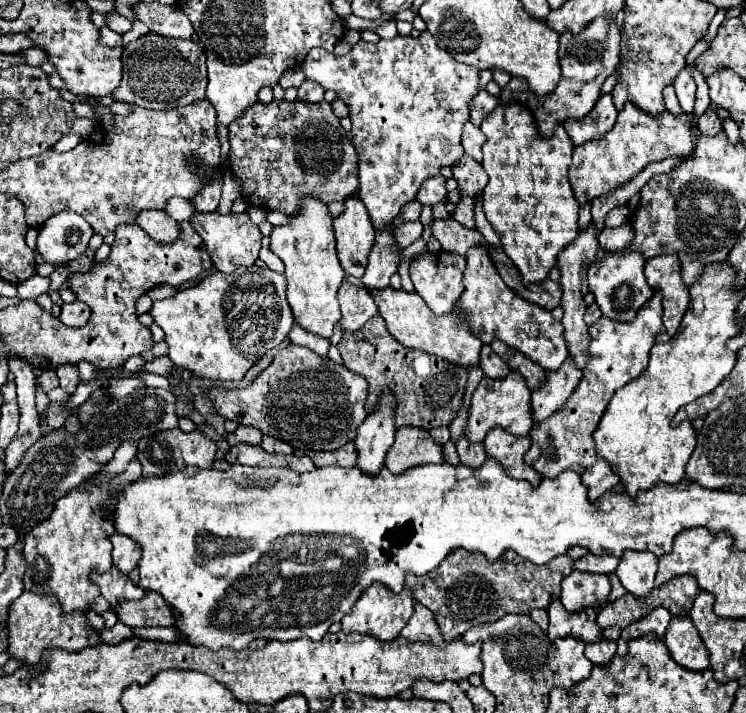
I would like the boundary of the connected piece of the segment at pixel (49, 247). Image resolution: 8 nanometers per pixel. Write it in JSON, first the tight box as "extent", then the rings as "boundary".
{"extent":[37,211,91,263],"boundary":[[[71,211],[55,213],[39,229],[37,251],[47,263],[67,263],[79,257],[91,239],[89,223]]]}

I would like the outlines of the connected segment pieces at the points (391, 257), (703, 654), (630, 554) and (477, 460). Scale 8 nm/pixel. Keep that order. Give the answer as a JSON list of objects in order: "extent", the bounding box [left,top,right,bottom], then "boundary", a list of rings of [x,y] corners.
[{"extent":[361,229,401,289],"boundary":[[[393,229],[391,231],[375,231],[375,245],[369,253],[369,265],[361,281],[369,289],[385,289],[389,287],[389,277],[397,273],[401,261],[401,249],[395,243]]]},{"extent":[665,615,709,671],"boundary":[[[687,615],[671,619],[665,631],[665,645],[681,667],[689,671],[703,671],[709,667],[709,651]]]},{"extent":[617,551,657,597],"boundary":[[[627,551],[621,557],[621,563],[617,567],[617,577],[621,585],[635,597],[645,597],[655,585],[655,573],[657,573],[657,557],[647,551]]]},{"extent":[457,435,487,469],"boundary":[[[465,435],[459,437],[459,441],[457,441],[457,453],[459,453],[459,459],[463,465],[475,467],[475,469],[483,463],[483,459],[487,459],[483,443],[471,443]]]}]

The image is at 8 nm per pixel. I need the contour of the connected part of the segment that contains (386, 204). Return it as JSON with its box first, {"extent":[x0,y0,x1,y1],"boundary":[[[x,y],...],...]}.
{"extent":[301,31,479,229],"boundary":[[[423,31],[419,37],[381,39],[375,45],[359,41],[343,57],[335,57],[317,47],[307,53],[301,69],[307,79],[335,91],[339,99],[349,105],[349,117],[353,121],[351,139],[359,155],[361,201],[377,229],[385,229],[385,223],[397,219],[401,207],[415,199],[415,193],[425,179],[439,175],[441,167],[453,165],[463,157],[461,133],[463,125],[469,121],[469,103],[479,91],[479,69],[455,63],[447,51],[437,47],[429,31]]]}

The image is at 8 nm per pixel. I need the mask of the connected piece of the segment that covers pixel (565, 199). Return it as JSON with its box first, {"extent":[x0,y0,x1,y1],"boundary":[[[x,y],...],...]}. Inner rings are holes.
{"extent":[481,103,579,281],"boundary":[[[499,103],[499,107],[483,119],[481,131],[487,135],[483,167],[489,177],[483,191],[485,217],[501,237],[503,251],[521,271],[523,281],[543,281],[555,267],[559,251],[579,233],[579,201],[567,177],[573,153],[571,137],[559,123],[555,135],[543,139],[523,103]]]}

